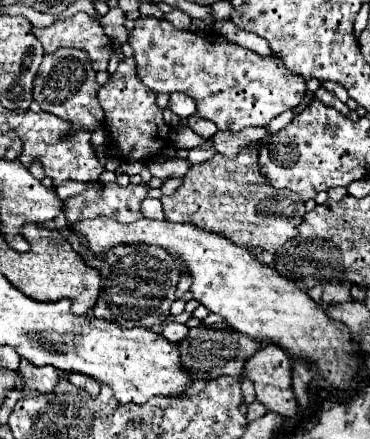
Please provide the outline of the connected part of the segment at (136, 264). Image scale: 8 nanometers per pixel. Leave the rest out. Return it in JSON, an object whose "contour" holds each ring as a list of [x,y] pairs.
{"contour":[[[75,238],[75,246],[85,264],[97,268],[101,274],[101,296],[93,310],[97,318],[115,322],[123,328],[153,328],[163,326],[169,320],[171,304],[177,300],[175,290],[183,270],[183,262],[179,258],[171,256],[165,248],[141,242],[109,248],[105,254],[93,254],[85,238]]]}

